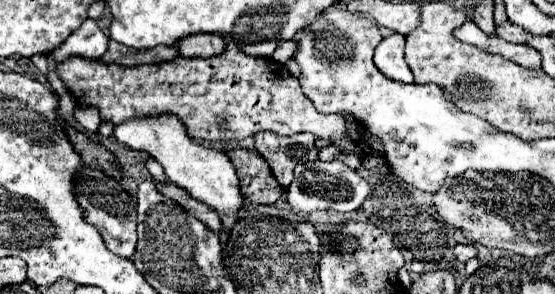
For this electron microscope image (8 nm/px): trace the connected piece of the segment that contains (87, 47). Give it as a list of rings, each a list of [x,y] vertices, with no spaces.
[[[86,18],[78,32],[72,32],[70,38],[66,38],[56,50],[52,50],[48,56],[56,62],[62,62],[72,56],[88,56],[88,58],[100,58],[108,48],[110,38],[96,26],[92,18]]]

